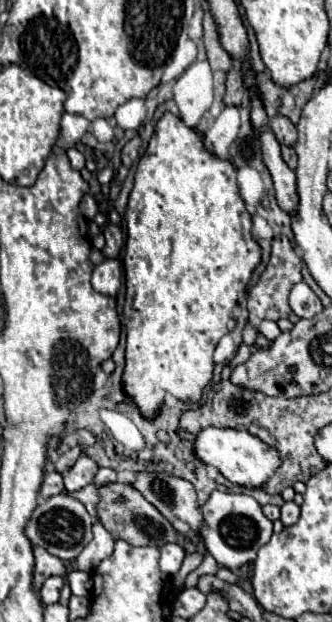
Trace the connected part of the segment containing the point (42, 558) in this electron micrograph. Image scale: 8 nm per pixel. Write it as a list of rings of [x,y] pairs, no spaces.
[[[35,546],[33,552],[35,552],[35,574],[33,574],[33,586],[35,586],[35,590],[39,590],[43,586],[43,582],[51,574],[65,574],[67,572],[63,560],[59,560],[53,554],[49,554],[45,548]]]

